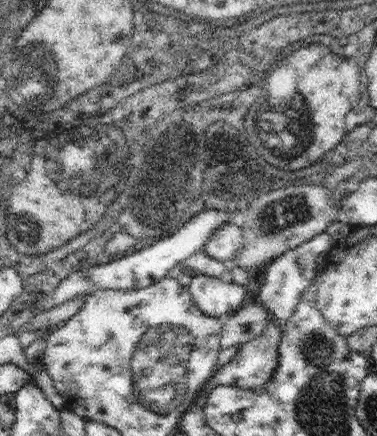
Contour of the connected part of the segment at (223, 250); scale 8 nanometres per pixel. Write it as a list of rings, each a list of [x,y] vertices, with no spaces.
[[[230,221],[224,223],[216,234],[212,234],[205,246],[208,256],[219,261],[224,261],[232,266],[235,254],[242,250],[242,237],[240,223]]]

